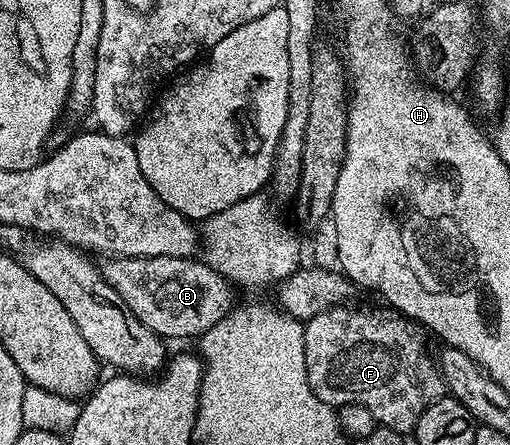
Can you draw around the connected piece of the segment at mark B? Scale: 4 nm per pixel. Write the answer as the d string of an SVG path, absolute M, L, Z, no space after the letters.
M107 257L102 262L103 279L108 281L134 311L135 317L157 336L192 337L198 339L217 323L226 319L236 304L232 282L221 276L206 260L195 257Z

